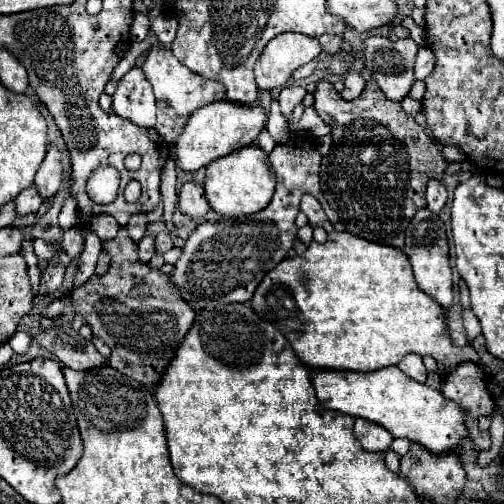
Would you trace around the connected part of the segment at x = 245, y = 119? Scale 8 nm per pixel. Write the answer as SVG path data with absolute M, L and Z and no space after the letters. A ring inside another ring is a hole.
M228 100L206 104L190 114L182 134L178 136L178 140L172 142L174 162L184 172L196 172L216 158L222 158L244 146L250 146L264 130L264 124L266 124L266 112L258 106L242 108L240 104L230 104Z

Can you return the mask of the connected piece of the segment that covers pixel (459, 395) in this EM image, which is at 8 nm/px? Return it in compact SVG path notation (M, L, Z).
M462 362L458 366L454 366L448 374L446 374L446 380L444 380L444 386L442 386L442 394L450 400L454 400L456 404L462 404L462 408L466 408L470 412L468 416L468 426L472 428L470 430L470 436L474 440L474 444L492 444L490 442L490 432L482 432L476 428L476 422L480 416L490 416L492 414L492 398L486 390L486 382L484 382L484 374L482 374L482 368L474 362Z

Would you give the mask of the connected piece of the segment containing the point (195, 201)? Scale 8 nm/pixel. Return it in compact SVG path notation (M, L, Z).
M186 182L178 194L178 208L190 218L204 216L210 210L208 200L204 196L204 186L198 182Z

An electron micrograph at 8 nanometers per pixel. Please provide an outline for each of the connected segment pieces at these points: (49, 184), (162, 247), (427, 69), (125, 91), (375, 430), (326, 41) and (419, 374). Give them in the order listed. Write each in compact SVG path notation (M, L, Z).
M50 148L34 180L34 186L38 188L42 202L46 202L56 194L56 190L62 186L62 178L64 178L64 168L60 164L60 152L56 148Z
M162 231L156 235L155 238L155 252L164 254L173 248L173 241L167 232Z
M420 48L418 58L416 58L416 68L414 68L416 80L424 80L432 72L434 62L436 62L434 52L430 52L430 48Z
M138 66L132 68L118 82L112 108L118 116L134 122L136 126L154 128L154 124L156 124L154 92L152 92L150 82L146 80L144 72Z
M362 418L354 420L354 436L366 450L388 450L394 440L382 426Z
M320 36L318 40L320 40L322 50L326 50L328 54L338 54L340 52L340 44L342 44L340 36Z
M406 354L406 356L398 362L398 368L400 368L404 374L408 374L410 378L414 378L416 382L424 382L424 380L426 380L426 374L428 374L426 366L422 364L422 356L418 356L418 354Z

